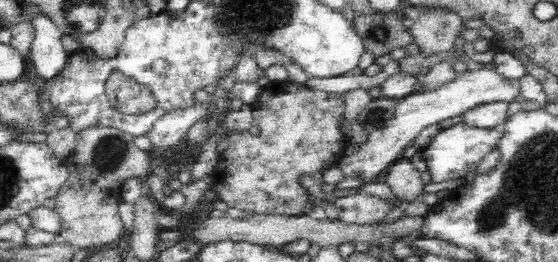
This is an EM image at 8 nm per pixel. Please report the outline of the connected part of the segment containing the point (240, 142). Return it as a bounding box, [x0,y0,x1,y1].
[211,81,351,215]

